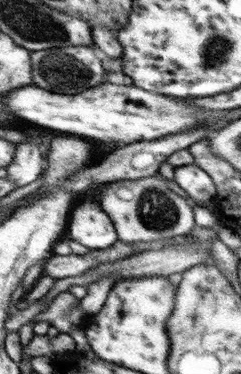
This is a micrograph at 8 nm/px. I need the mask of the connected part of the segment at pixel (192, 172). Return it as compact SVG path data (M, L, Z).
M195 163L177 165L173 182L184 189L190 198L198 201L199 205L215 200L217 190L212 177Z

